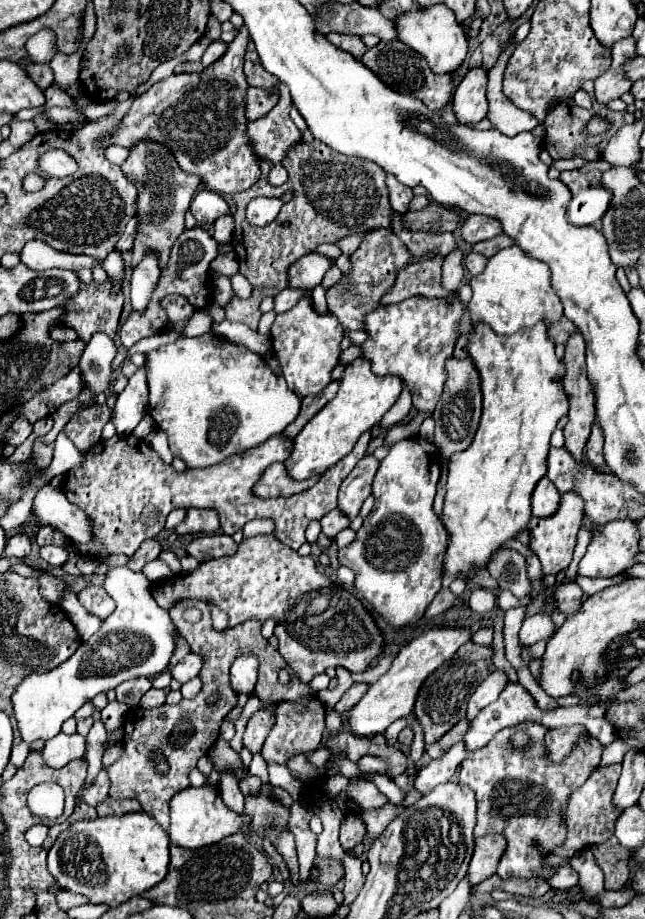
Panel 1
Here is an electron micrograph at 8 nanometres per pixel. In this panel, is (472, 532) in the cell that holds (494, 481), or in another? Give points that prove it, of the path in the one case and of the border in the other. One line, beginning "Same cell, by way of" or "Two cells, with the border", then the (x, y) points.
Same cell, by way of (481, 507)

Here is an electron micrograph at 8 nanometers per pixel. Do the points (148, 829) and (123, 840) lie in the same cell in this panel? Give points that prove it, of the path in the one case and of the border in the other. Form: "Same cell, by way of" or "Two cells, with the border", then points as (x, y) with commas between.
Same cell, by way of (136, 839)

